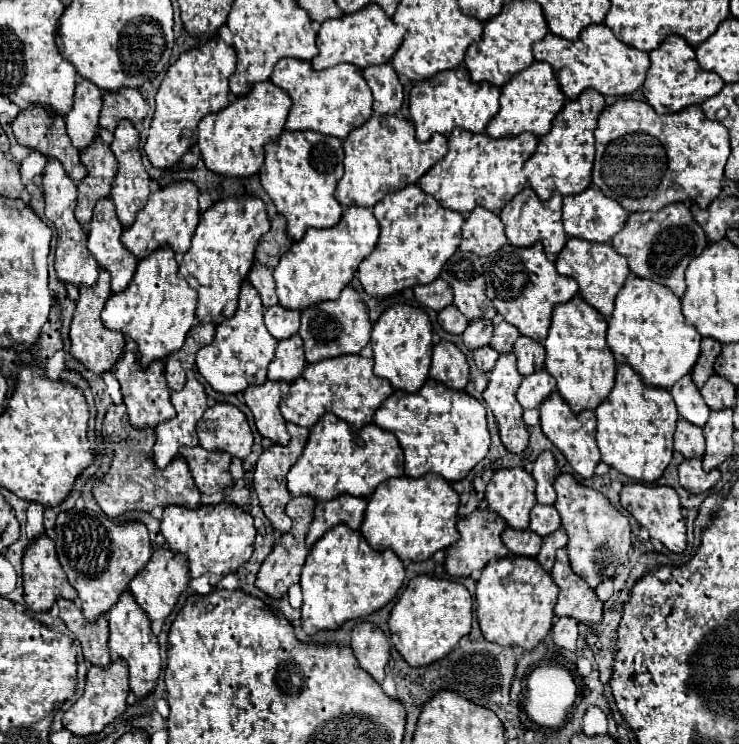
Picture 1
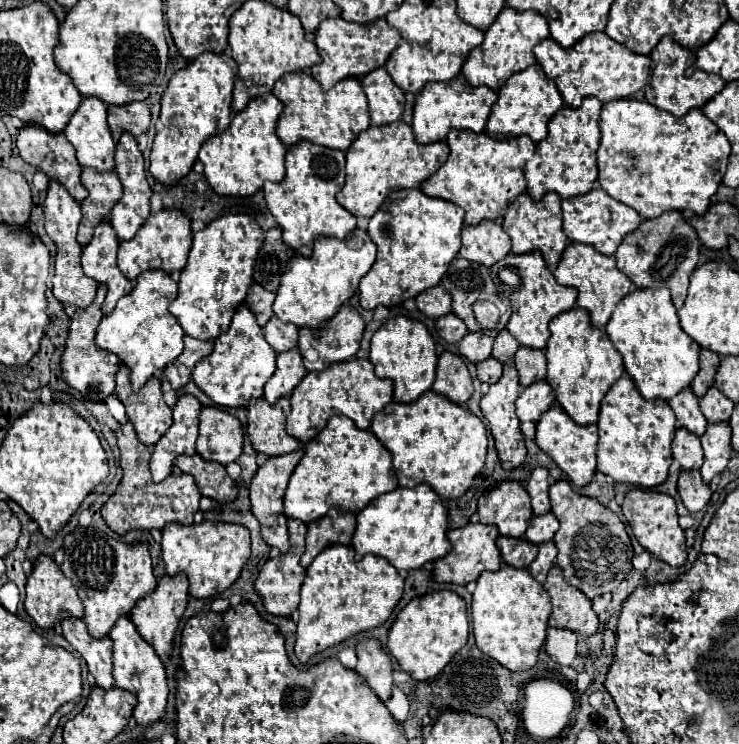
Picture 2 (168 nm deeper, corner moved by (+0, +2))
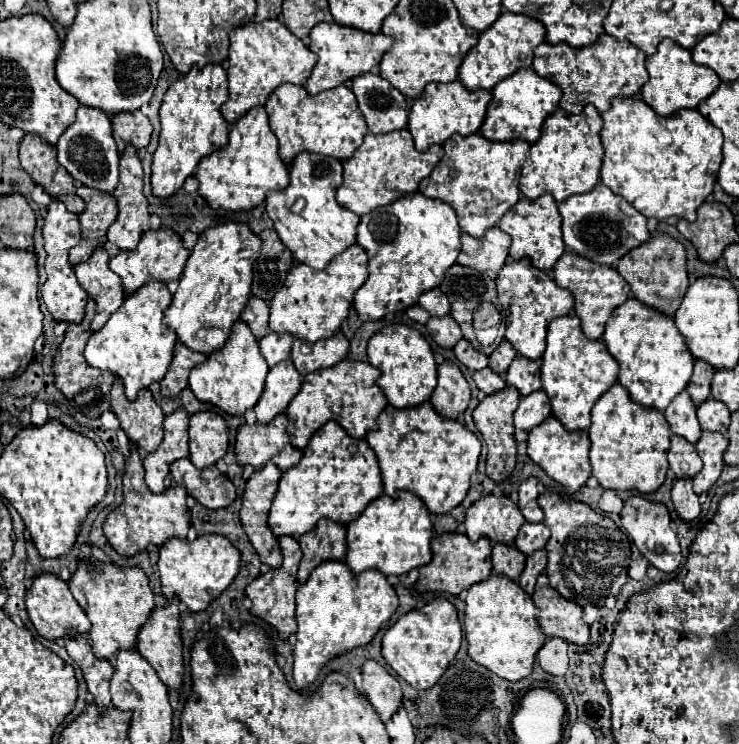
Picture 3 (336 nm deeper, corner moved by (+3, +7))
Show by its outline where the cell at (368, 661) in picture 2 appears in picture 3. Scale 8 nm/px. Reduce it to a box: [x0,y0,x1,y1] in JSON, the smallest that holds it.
[363,660,401,722]

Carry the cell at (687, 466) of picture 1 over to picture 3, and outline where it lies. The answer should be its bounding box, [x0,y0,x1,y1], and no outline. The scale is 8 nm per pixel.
[671,478,701,520]

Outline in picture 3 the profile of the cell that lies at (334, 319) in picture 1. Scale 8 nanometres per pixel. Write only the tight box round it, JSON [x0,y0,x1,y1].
[291,330,349,374]

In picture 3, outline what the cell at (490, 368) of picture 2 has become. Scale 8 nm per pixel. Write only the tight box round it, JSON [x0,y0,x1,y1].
[473,368,505,394]

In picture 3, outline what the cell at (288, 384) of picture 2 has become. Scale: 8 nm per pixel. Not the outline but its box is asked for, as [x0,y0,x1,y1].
[255,358,303,424]

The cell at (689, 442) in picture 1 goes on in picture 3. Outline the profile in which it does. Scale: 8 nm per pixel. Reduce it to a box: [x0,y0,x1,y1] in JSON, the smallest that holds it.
[669,436,701,478]

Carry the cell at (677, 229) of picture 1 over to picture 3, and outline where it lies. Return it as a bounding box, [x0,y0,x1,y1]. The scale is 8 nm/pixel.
[617,232,689,316]

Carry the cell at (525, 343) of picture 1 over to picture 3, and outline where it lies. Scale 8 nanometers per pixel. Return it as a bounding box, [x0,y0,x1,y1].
[507,356,541,396]

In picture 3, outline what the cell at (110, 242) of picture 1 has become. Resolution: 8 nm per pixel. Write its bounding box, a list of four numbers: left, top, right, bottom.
[75,248,123,332]

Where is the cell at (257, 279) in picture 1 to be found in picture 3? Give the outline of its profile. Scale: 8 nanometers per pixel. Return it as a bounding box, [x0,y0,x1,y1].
[241,296,269,338]

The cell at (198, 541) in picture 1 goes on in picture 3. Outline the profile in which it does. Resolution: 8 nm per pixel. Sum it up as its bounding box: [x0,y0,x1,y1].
[159,536,241,612]

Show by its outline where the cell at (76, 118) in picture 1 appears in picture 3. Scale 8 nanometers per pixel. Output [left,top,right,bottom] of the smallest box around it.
[57,106,119,192]

